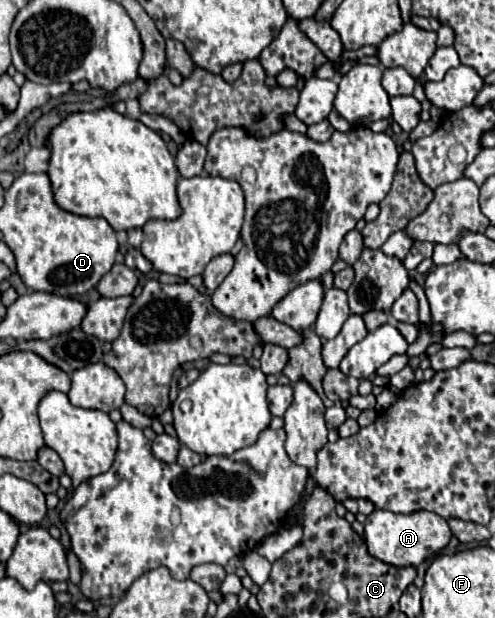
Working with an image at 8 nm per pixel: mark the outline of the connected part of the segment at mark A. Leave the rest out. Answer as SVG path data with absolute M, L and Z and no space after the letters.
M373 510L365 520L365 544L371 556L393 566L417 566L433 556L451 540L447 520L435 512L419 510L413 514L395 514L391 510Z

